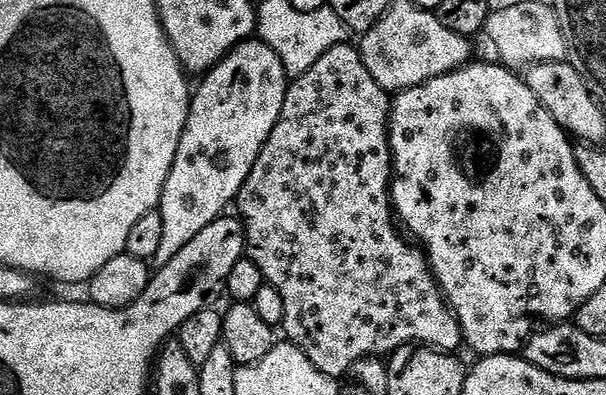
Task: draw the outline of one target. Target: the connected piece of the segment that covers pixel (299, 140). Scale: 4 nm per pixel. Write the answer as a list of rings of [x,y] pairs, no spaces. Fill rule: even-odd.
[[[351,43],[334,46],[334,50],[326,50],[306,74],[295,77],[288,85],[286,102],[282,102],[282,114],[262,150],[258,154],[258,162],[254,162],[254,170],[246,178],[238,197],[240,204],[239,219],[244,225],[244,238],[246,241],[247,255],[262,270],[264,283],[274,286],[278,294],[282,294],[282,302],[286,305],[286,318],[282,325],[287,339],[314,362],[322,374],[333,378],[347,377],[351,373],[354,362],[365,360],[367,356],[387,357],[405,346],[427,346],[441,352],[459,353],[464,344],[464,335],[460,329],[460,323],[456,321],[456,315],[448,307],[440,283],[436,275],[432,273],[432,267],[428,264],[427,255],[415,243],[407,244],[400,237],[401,229],[394,219],[392,197],[390,195],[390,181],[394,175],[392,166],[392,148],[388,145],[388,122],[392,115],[392,100],[390,93],[378,82],[374,82],[370,70],[360,57],[359,47]]]

